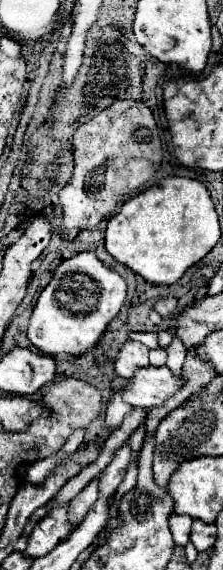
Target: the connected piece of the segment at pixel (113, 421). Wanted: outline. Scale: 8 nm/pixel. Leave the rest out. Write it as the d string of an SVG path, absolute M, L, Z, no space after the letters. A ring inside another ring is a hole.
M115 391L113 401L109 403L107 413L105 413L105 425L107 425L109 429L117 429L117 427L121 425L123 417L125 417L131 409L133 409L131 405L125 405L125 403L123 403L123 399L121 399L121 391Z

